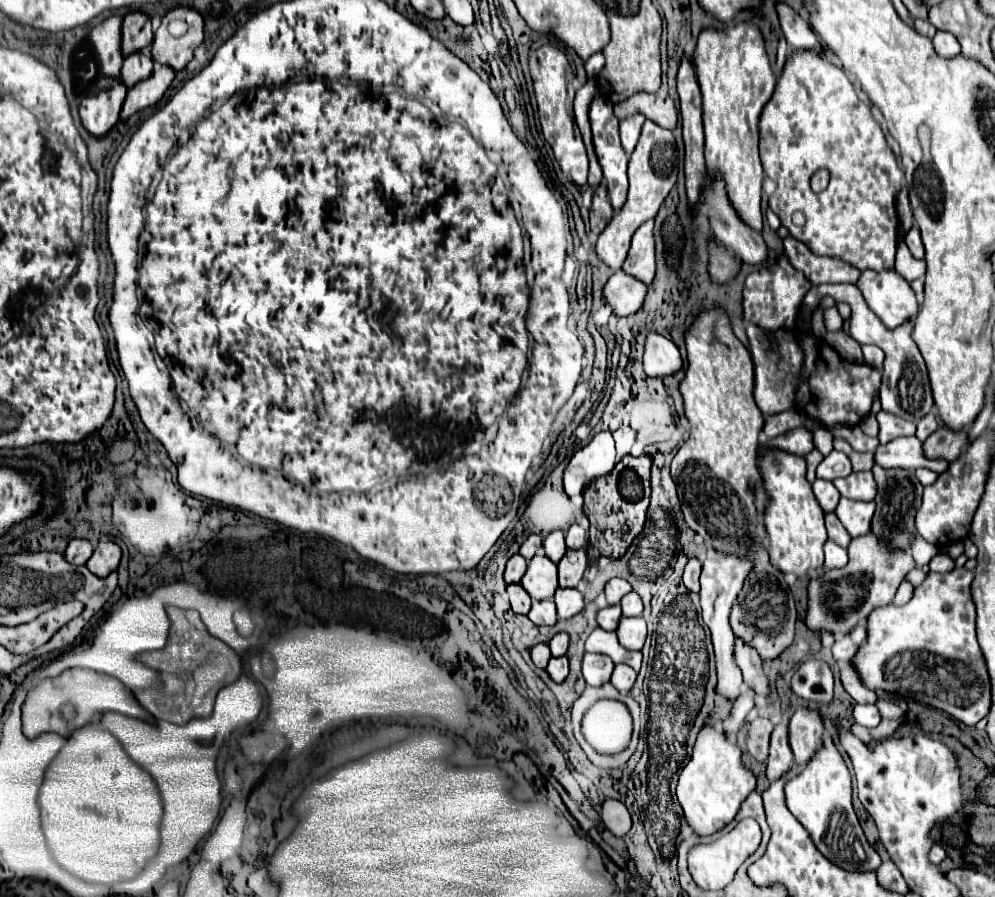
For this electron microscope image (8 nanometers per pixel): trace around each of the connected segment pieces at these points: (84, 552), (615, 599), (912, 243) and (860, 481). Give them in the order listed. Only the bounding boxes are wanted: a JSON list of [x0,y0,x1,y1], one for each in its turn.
[[64,538,92,564],[606,578,632,604],[904,226,924,260],[834,472,876,500]]

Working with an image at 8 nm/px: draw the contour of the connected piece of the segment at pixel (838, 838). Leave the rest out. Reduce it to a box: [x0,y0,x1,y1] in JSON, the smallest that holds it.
[786,738,882,872]

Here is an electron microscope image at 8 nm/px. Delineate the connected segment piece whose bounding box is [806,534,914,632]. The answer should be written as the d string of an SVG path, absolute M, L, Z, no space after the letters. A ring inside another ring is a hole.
M870 534L854 538L850 542L850 546L848 546L848 556L850 556L850 562L846 564L846 568L842 568L842 570L826 570L824 578L810 580L810 584L808 584L810 602L808 602L806 624L812 630L826 628L830 632L850 632L856 624L862 624L874 608L890 604L896 590L898 590L898 586L900 586L900 582L904 580L906 572L914 568L912 556L908 556L906 552L890 552L886 548L886 544L878 544L878 538L870 536Z

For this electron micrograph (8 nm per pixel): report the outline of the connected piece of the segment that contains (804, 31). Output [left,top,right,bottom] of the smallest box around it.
[776,2,820,50]

